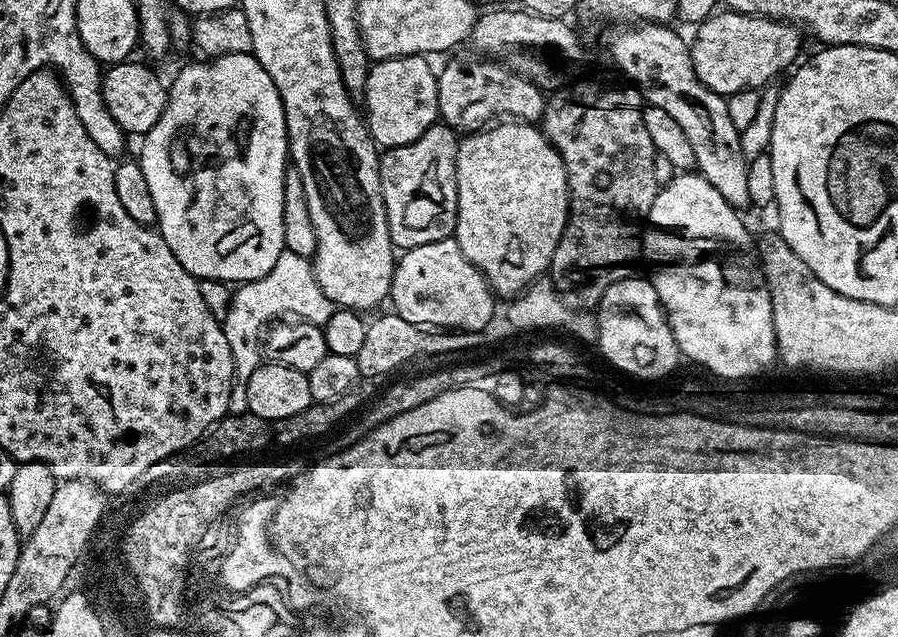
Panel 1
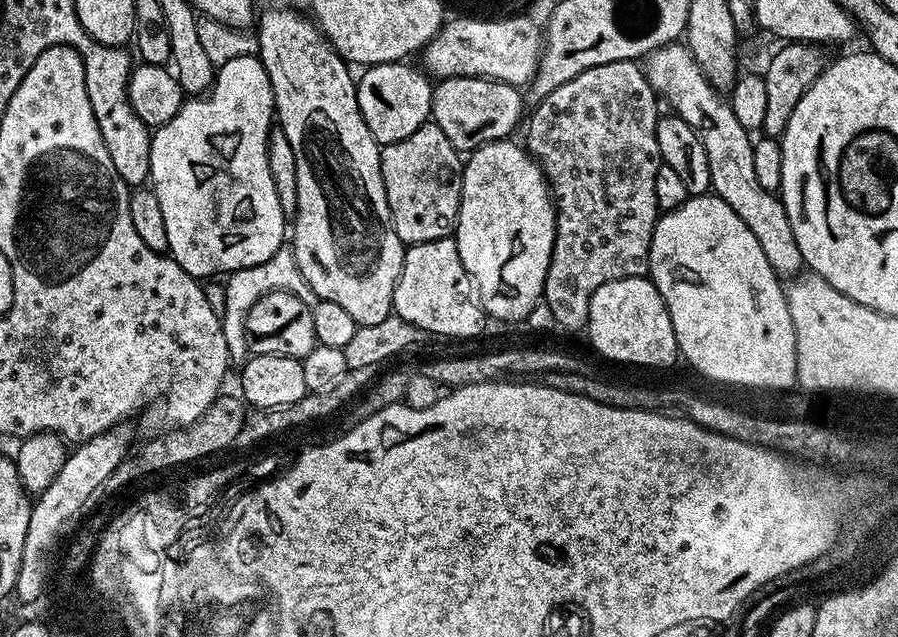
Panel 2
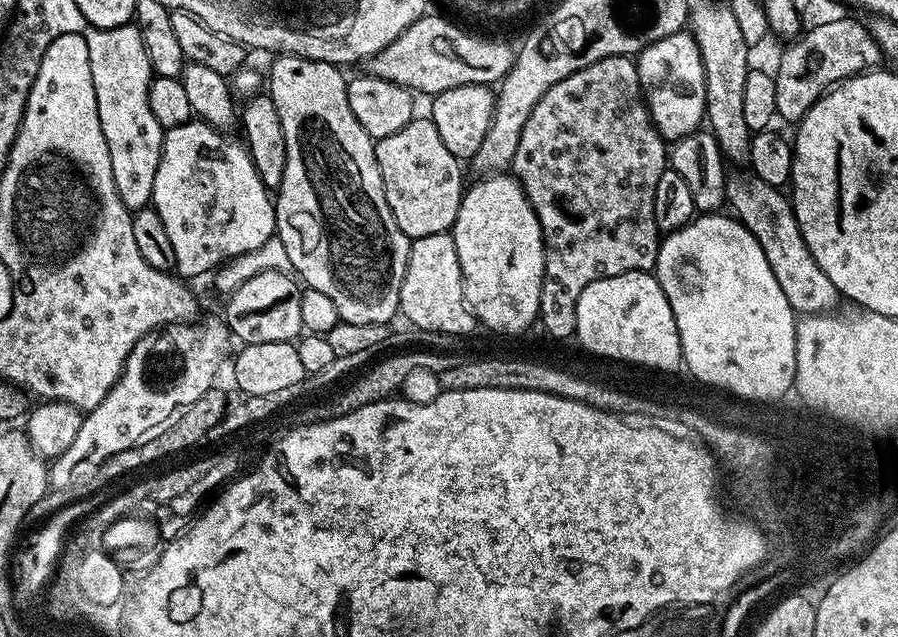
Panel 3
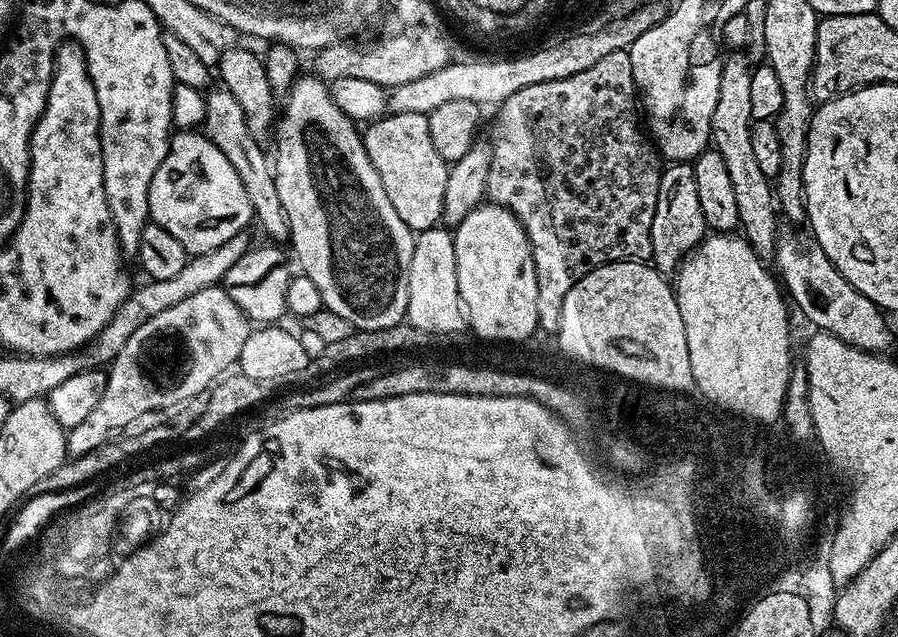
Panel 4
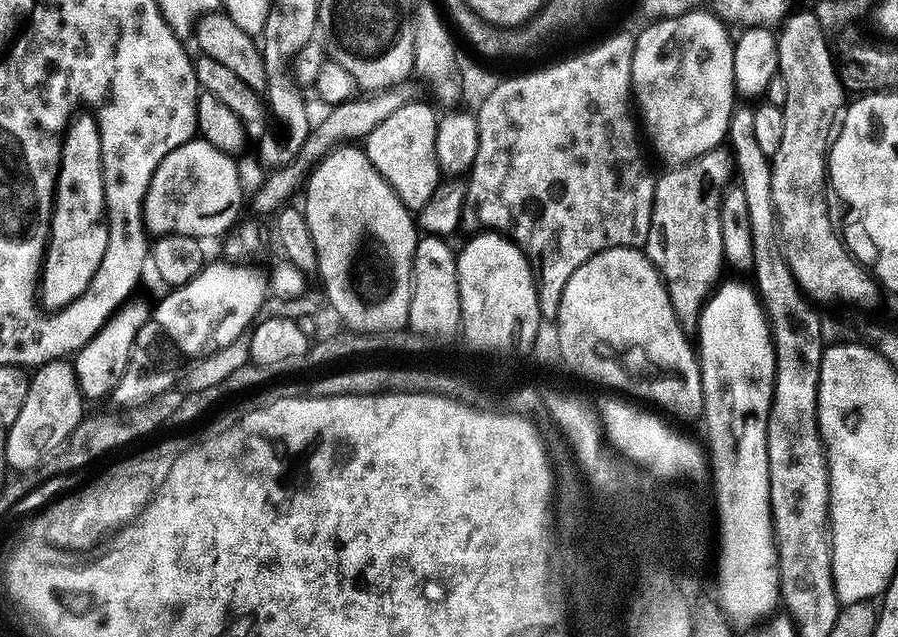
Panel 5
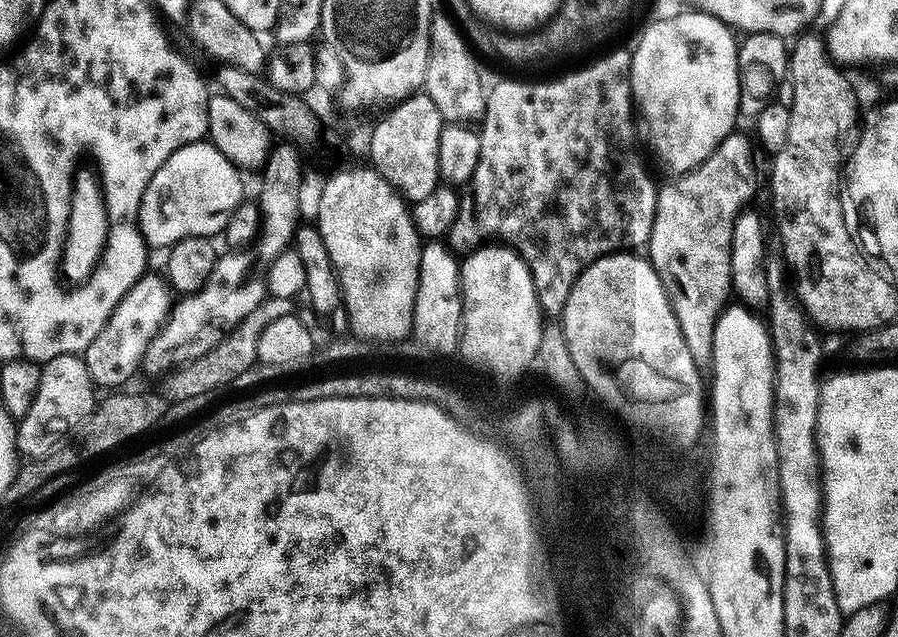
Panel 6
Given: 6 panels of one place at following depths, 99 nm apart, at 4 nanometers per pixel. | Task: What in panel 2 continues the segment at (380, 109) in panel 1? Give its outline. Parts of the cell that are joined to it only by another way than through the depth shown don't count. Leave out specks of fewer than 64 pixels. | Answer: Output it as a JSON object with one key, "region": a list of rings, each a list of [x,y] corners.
{"region":[[[397,62],[394,64],[374,64],[363,69],[364,77],[359,77],[356,85],[358,106],[370,134],[376,139],[377,144],[393,144],[402,138],[410,138],[418,126],[429,123],[432,114],[433,81],[419,67],[411,68],[411,63]]]}

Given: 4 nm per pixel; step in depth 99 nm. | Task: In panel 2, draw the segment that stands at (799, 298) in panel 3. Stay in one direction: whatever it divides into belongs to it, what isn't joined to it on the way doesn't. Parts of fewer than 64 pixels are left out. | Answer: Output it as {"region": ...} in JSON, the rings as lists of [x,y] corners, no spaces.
{"region":[[[683,43],[668,44],[665,48],[654,50],[642,64],[644,77],[656,91],[657,97],[668,99],[673,113],[682,117],[702,138],[706,146],[706,158],[710,162],[711,191],[722,198],[746,222],[750,234],[758,238],[766,262],[781,278],[792,278],[801,271],[804,259],[794,242],[794,230],[790,230],[790,218],[786,218],[784,203],[779,195],[762,190],[758,177],[754,174],[754,143],[750,133],[734,118],[732,105],[724,100],[721,93],[704,77],[704,72]]]}

